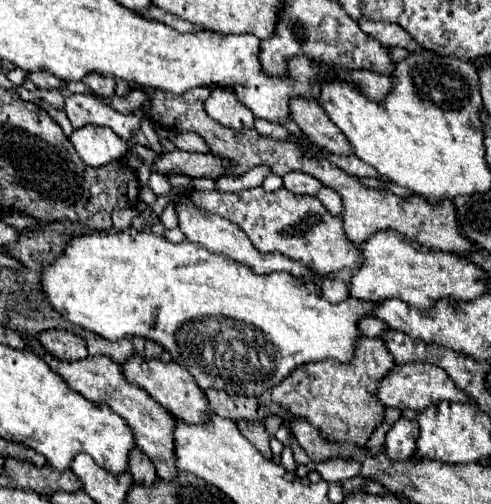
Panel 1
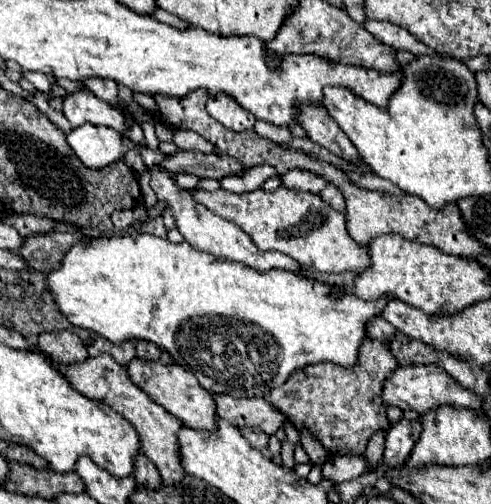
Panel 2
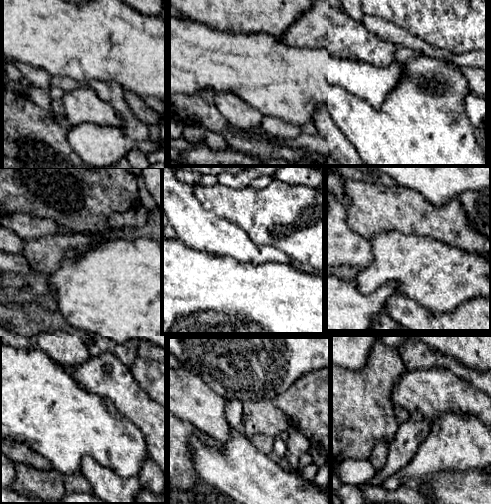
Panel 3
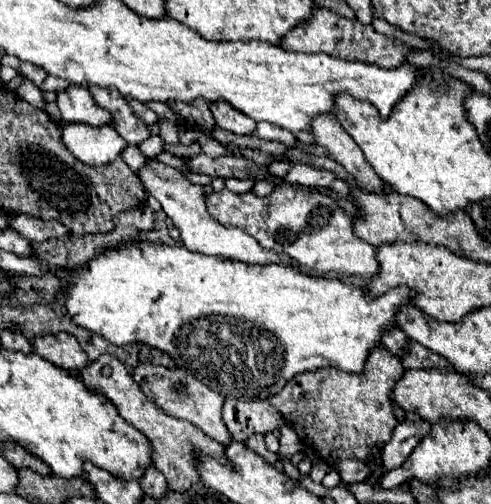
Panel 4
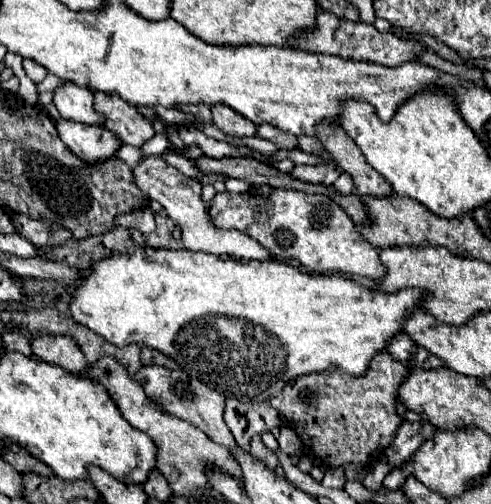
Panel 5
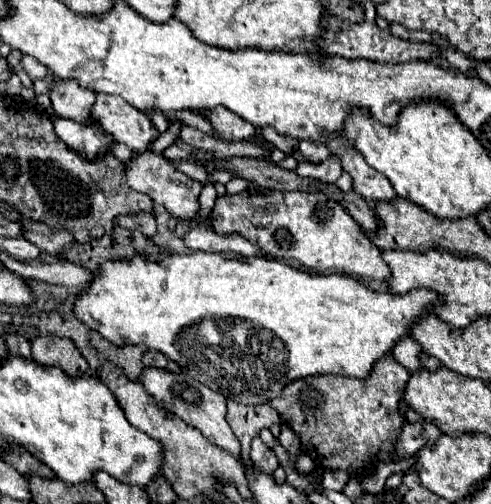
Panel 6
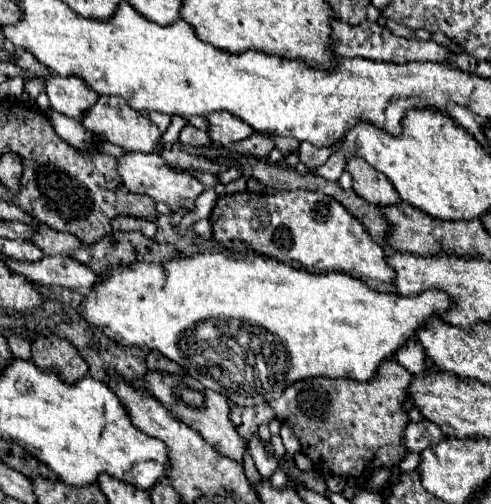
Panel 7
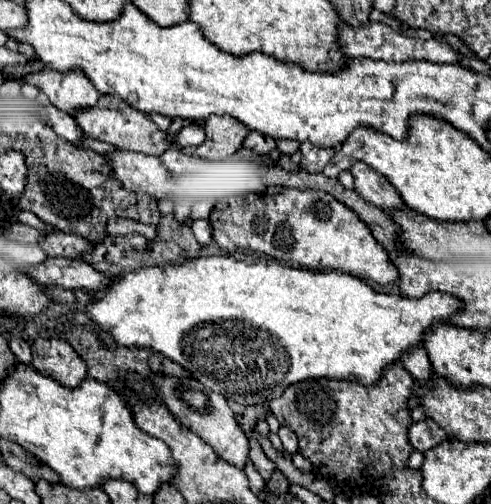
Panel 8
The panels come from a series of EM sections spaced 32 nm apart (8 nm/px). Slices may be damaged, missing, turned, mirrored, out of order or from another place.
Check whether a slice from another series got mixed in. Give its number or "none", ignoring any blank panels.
none

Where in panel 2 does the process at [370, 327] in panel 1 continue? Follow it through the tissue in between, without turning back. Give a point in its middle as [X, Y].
[380, 330]

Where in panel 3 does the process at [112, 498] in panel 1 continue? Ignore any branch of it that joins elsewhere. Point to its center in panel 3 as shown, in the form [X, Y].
[120, 494]

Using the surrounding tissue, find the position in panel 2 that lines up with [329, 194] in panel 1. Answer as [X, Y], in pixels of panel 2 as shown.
[329, 194]

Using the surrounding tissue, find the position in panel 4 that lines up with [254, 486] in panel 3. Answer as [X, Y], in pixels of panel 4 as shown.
[248, 484]

